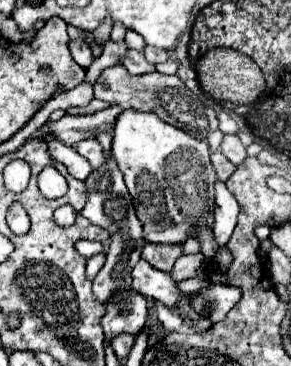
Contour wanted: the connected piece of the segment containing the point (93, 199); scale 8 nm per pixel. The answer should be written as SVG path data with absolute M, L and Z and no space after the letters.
M110 160L106 166L94 170L86 178L86 188L88 188L88 200L82 210L82 216L88 218L92 224L102 226L110 232L110 244L106 252L106 264L98 272L92 284L94 298L106 304L116 292L130 290L130 272L138 264L142 248L144 248L144 238L142 238L142 222L136 216L136 210L132 206L132 198L122 184L122 174L116 168L114 160Z

